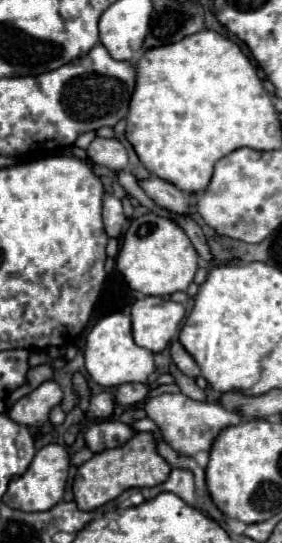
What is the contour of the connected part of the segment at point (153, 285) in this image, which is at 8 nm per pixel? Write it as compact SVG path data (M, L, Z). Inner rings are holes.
M155 212L131 220L117 256L117 268L129 288L145 296L171 296L179 290L187 290L197 272L197 262L199 256L185 230L175 220Z

